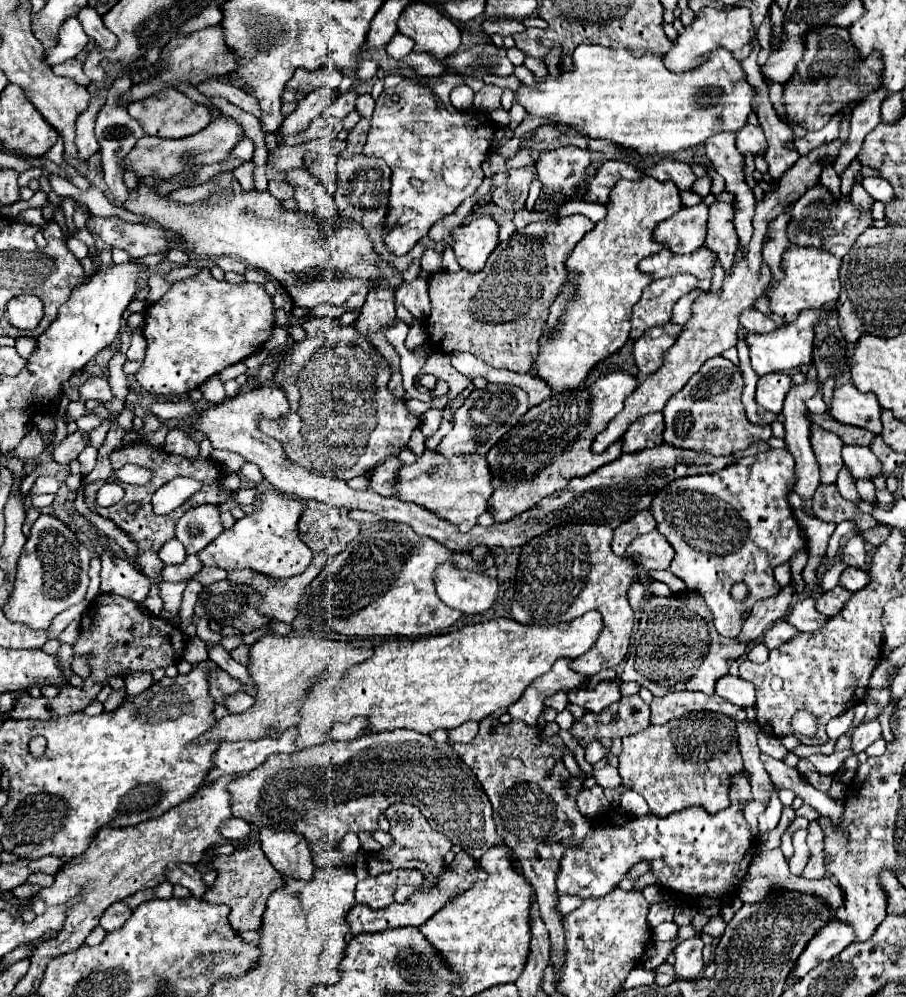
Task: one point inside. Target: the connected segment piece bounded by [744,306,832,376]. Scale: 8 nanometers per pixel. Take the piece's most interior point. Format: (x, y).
(790, 345)

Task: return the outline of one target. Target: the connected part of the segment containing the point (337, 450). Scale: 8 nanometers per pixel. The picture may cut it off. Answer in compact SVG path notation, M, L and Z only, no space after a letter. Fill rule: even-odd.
M310 318L302 326L306 330L306 338L288 348L274 374L276 386L282 388L290 400L290 412L278 420L260 420L258 426L262 432L282 442L286 456L294 464L314 474L346 476L346 480L350 480L370 472L390 454L398 454L422 420L410 414L406 402L398 400L388 390L388 380L392 376L390 364L354 326L344 326L336 318Z

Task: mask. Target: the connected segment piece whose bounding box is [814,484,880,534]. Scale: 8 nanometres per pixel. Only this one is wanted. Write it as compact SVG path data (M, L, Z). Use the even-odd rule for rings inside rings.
M834 484L820 486L816 490L814 514L820 520L832 522L832 524L840 524L844 520L852 520L854 522L854 534L862 534L862 532L866 532L870 528L880 526L880 522L876 522L870 514L862 514L856 504L844 500Z

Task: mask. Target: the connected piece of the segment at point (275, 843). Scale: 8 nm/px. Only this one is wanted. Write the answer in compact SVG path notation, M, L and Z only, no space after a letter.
M260 828L260 844L266 858L284 876L302 880L312 878L312 854L306 840L302 840L298 832L274 832L274 828Z

